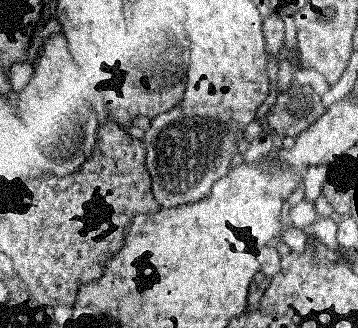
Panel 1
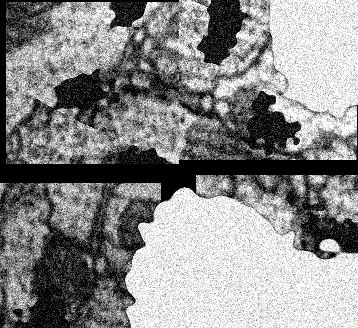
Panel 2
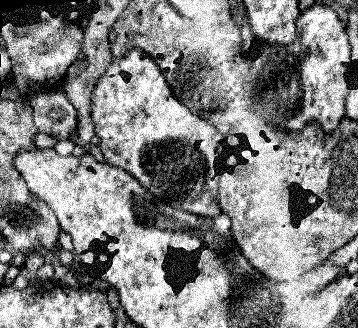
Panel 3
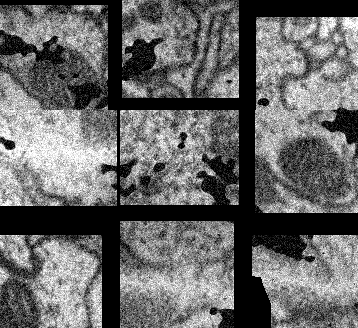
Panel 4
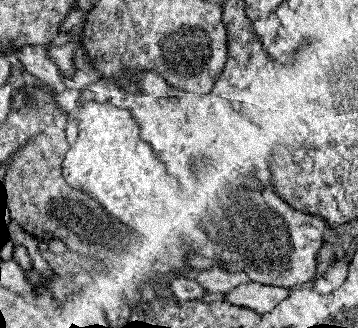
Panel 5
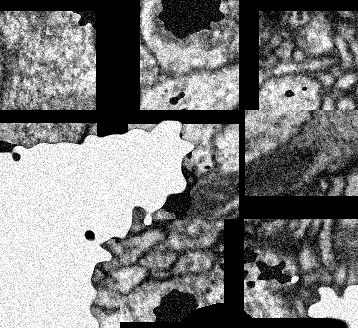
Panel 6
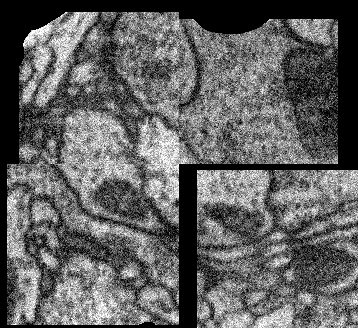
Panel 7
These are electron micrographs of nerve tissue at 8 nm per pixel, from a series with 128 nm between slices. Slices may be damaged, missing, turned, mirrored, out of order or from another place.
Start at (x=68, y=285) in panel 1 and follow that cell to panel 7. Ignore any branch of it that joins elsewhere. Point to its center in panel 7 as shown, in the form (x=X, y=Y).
(x=286, y=122)

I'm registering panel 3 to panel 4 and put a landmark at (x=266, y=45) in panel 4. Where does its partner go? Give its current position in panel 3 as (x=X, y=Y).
(x=19, y=132)

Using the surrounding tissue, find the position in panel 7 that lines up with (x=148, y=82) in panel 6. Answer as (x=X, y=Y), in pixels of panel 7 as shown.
(x=191, y=134)

